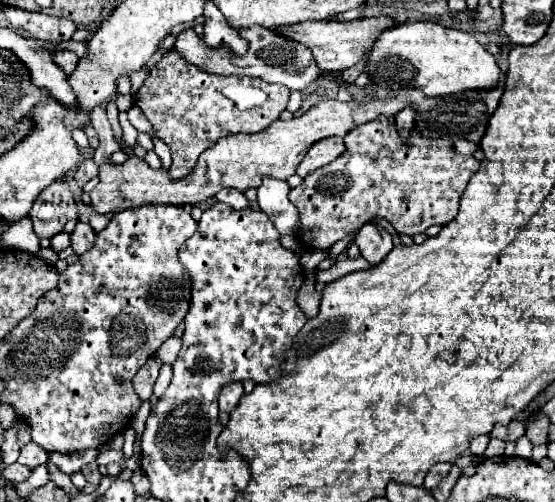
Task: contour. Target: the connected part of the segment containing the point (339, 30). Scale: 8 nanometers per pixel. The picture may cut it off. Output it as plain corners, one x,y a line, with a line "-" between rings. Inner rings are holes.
379,16
379,18
363,18
363,20
353,20
353,22
299,22
299,24
289,24
289,26
279,26
275,28
275,34
293,40
297,44
303,44
305,48
311,50
313,60
317,62
319,70
323,74
327,72
337,72
337,70
347,70
353,64
357,64
361,58
367,58
369,48
373,46
373,40
377,40
377,36
395,26
395,22
391,18

